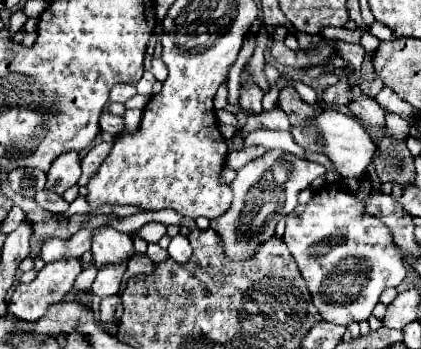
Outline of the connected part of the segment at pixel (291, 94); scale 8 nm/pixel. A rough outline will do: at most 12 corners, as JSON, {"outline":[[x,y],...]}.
{"outline":[[286,76],[288,86],[280,88],[278,108],[296,126],[322,112],[306,104]]}

